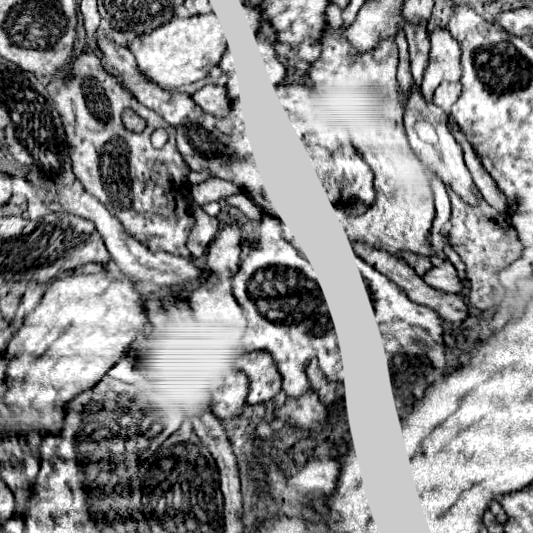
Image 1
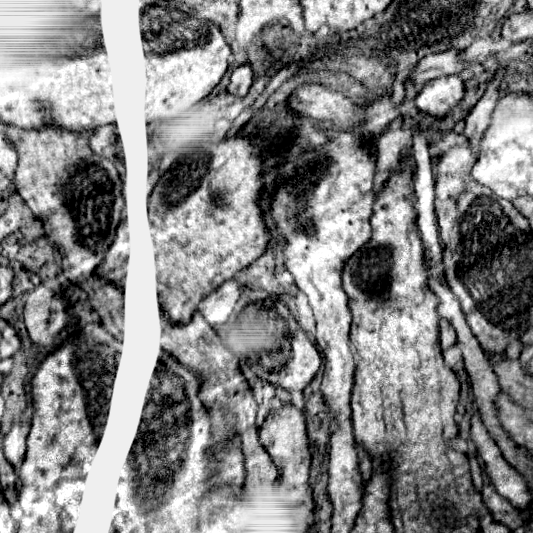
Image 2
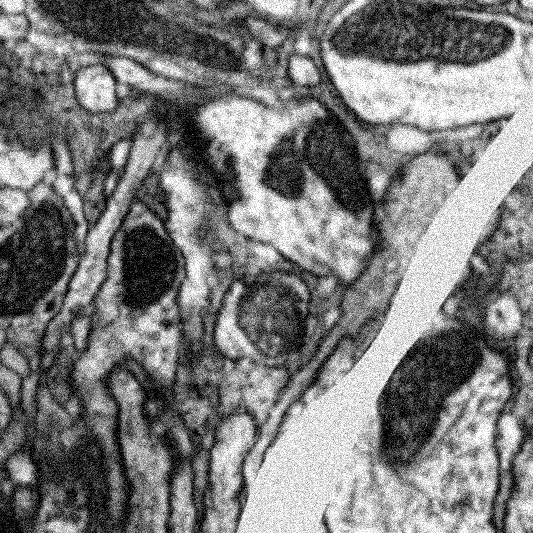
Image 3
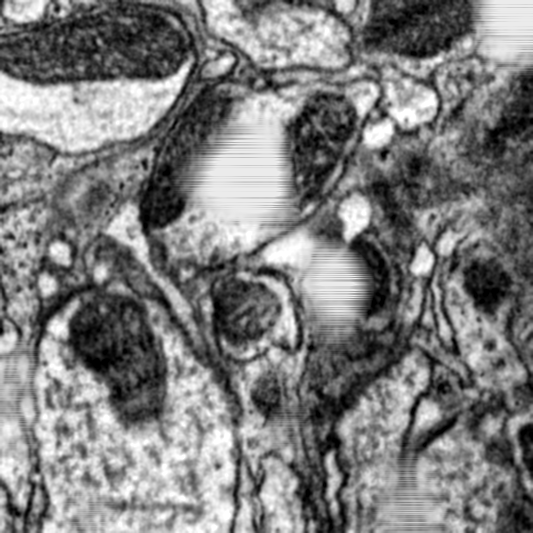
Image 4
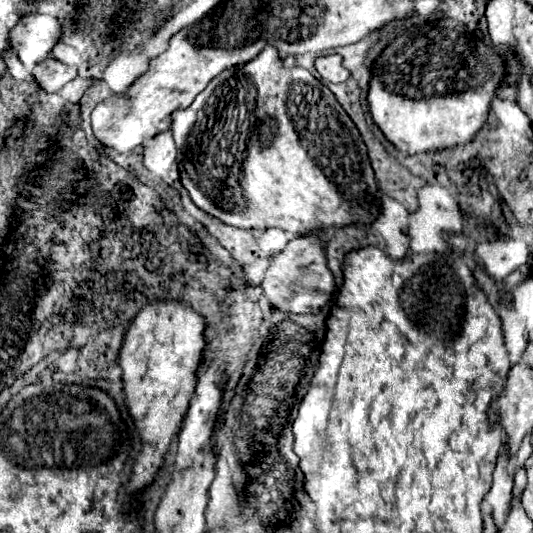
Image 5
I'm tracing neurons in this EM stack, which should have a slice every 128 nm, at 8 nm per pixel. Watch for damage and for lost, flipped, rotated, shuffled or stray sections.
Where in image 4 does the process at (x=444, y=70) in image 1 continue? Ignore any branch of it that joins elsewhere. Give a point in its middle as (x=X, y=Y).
(x=409, y=103)

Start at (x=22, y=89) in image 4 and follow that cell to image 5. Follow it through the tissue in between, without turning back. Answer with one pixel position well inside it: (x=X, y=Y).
(x=431, y=87)

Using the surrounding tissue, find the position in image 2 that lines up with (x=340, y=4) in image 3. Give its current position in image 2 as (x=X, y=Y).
(x=203, y=7)

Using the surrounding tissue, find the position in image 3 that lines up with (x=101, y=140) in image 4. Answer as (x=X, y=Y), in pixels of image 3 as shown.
(x=416, y=131)

